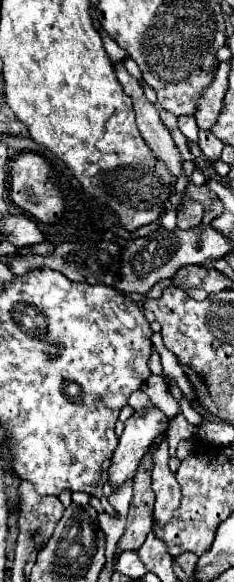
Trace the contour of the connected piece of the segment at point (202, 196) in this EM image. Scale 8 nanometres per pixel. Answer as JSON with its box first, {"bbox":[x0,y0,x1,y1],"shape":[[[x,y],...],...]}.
{"bbox":[186,183,216,211],"shape":[[[190,183],[190,185],[186,187],[186,195],[188,195],[190,199],[194,199],[194,201],[200,201],[200,203],[204,205],[204,209],[206,209],[206,211],[210,209],[212,201],[216,199],[216,195],[206,187],[206,183],[204,183],[204,185],[200,185],[200,187],[196,187],[194,183]]]}

